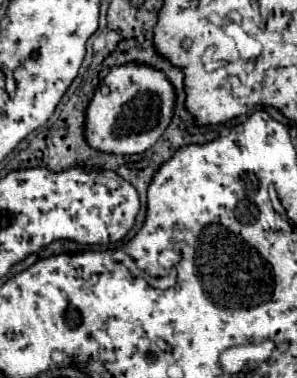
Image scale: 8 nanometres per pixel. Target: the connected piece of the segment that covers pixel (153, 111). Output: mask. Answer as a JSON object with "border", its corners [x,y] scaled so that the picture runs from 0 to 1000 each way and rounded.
{"border":[[[424,169],[370,185],[290,286],[283,370],[296,386],[364,407],[492,402],[566,339],[586,291],[586,233],[559,201],[485,169]]]}

